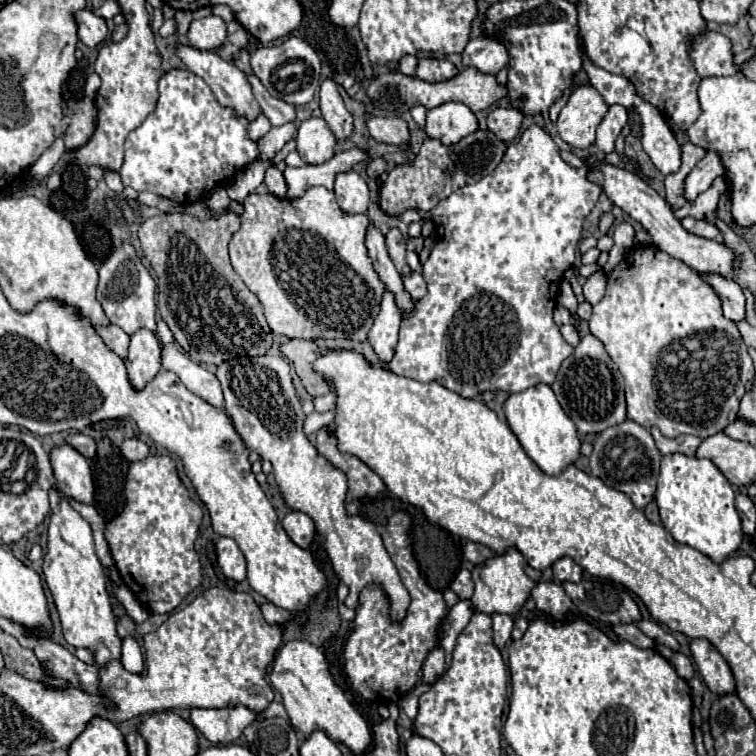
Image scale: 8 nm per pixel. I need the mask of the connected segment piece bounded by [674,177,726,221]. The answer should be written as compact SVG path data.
M720 177L720 179L716 179L712 183L712 187L708 191L704 191L702 195L698 195L698 199L694 203L686 203L682 209L676 209L674 215L678 219L694 217L694 219L706 219L706 221L710 221L710 217L714 217L714 213L716 213L718 197L720 197L722 191L726 191L726 181Z

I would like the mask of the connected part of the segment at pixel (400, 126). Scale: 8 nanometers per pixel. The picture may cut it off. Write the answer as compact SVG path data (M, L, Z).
M368 117L368 129L376 141L386 141L400 149L408 149L410 145L408 125L400 117Z

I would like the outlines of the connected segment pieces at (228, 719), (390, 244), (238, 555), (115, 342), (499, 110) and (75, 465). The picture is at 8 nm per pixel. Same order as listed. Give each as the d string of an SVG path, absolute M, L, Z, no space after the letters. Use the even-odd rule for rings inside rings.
M244 705L222 709L192 709L192 725L210 743L232 743L256 721L256 713Z
M390 229L390 233L386 235L386 247L388 247L388 255L392 259L392 263L396 265L398 273L400 275L408 275L410 273L410 267L404 259L404 253L406 253L406 241L402 239L400 231L398 229Z
M220 537L216 541L216 563L228 579L232 581L246 579L246 559L232 539Z
M106 325L106 327L98 327L100 337L104 339L104 343L122 359L126 359L126 351L128 351L128 343L130 337L118 327L118 325Z
M496 107L490 115L488 115L488 131L496 135L496 139L508 143L512 141L522 125L524 115L518 109L512 107Z
M54 445L50 451L50 463L54 469L60 491L80 503L94 503L94 481L92 469L72 445Z

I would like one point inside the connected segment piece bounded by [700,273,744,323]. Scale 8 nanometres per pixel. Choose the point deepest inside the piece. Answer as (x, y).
(732, 297)

